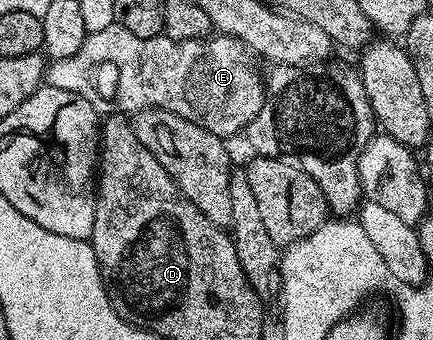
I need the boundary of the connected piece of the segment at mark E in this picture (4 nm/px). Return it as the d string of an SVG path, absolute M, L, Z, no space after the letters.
M114 24L111 28L103 28L103 32L88 35L83 40L83 48L79 48L75 56L67 56L67 60L50 61L45 68L45 82L83 96L83 100L90 102L101 116L150 108L166 110L199 124L199 128L207 128L207 132L217 134L225 140L228 139L228 134L237 134L240 130L242 133L249 122L259 116L265 103L265 79L262 71L257 71L245 59L245 54L247 55L245 45L226 34L214 33L208 38L180 40L164 36L144 38Z

